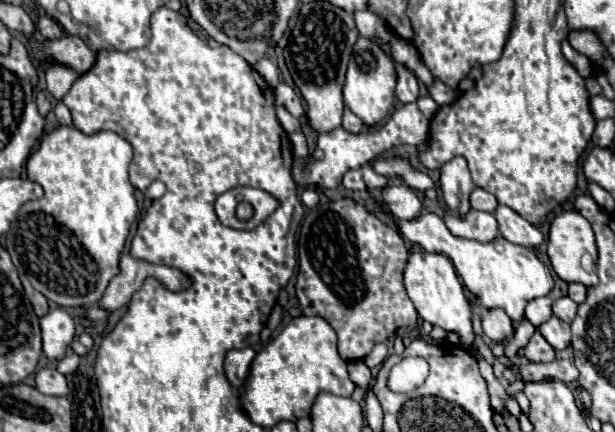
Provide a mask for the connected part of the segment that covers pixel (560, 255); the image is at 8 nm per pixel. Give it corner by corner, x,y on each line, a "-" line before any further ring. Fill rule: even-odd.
569,210
563,212
559,216
555,216
551,230
549,230
549,244
547,244
547,254
549,260
557,272
557,276
565,282
579,282
583,286
595,286
597,280
597,272
595,272
595,264
597,264
597,244
595,244
595,234
591,224
577,212
577,210

